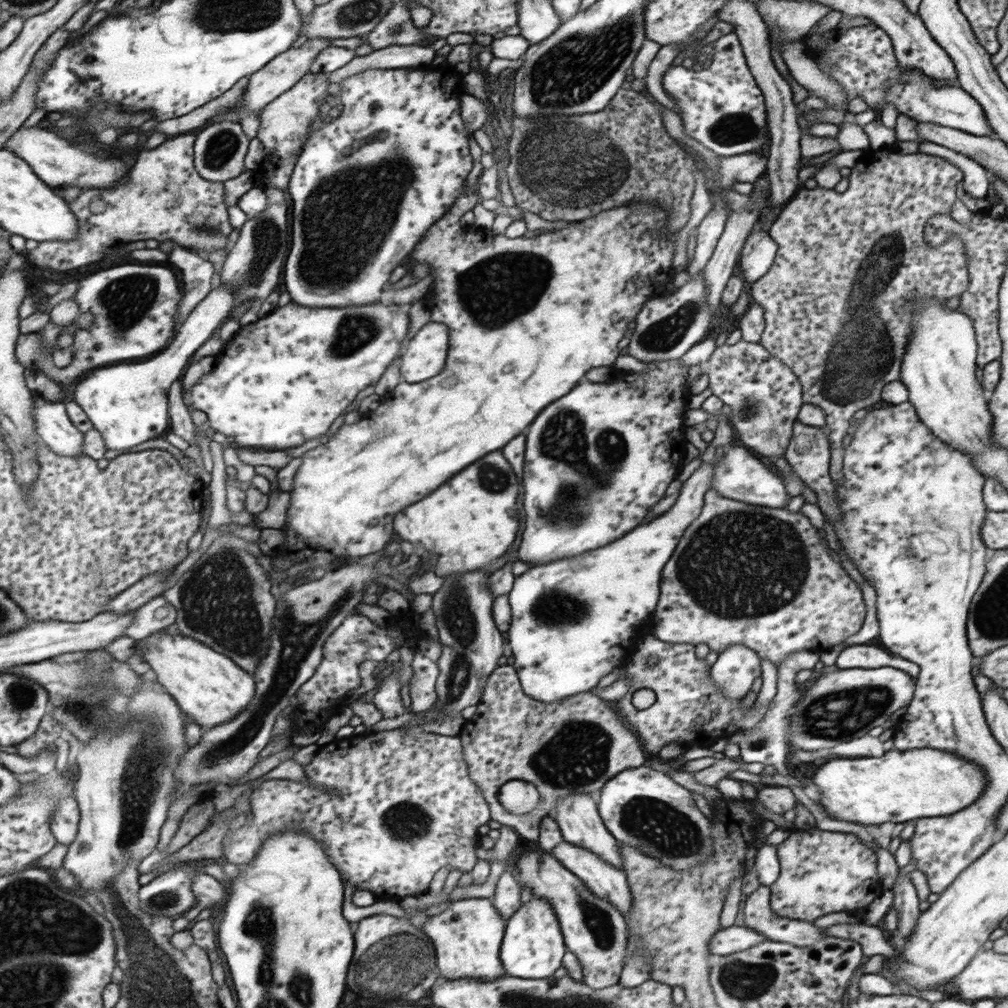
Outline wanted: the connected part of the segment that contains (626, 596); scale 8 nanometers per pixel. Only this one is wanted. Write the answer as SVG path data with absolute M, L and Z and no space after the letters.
M701 462L691 475L682 482L679 494L676 501L671 505L671 508L659 517L651 519L647 524L635 526L628 533L621 536L619 540L611 542L609 546L591 550L589 554L579 554L577 558L565 558L565 560L557 560L557 562L547 562L547 564L530 567L514 578L513 586L506 595L508 606L510 607L510 623L506 630L507 644L509 644L514 658L513 666L515 666L515 669L519 673L520 685L523 687L526 695L543 703L553 703L564 700L565 697L576 696L577 693L591 692L597 686L600 678L609 678L609 674L613 674L613 670L617 670L617 667L629 666L629 662L633 662L633 658L637 658L637 650L641 650L641 648L636 648L636 646L643 640L643 624L645 623L645 619L651 619L651 616L656 613L658 607L661 568L667 562L667 558L671 557L671 552L677 546L679 538L683 536L681 532L685 532L685 529L696 520L696 517L700 516L701 509L704 506L704 493L707 493L709 488L711 488L712 480L712 462Z

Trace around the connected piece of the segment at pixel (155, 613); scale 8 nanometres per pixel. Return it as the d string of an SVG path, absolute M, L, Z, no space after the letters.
M163 595L155 597L142 608L134 612L134 620L125 630L124 636L134 639L136 643L175 625L178 611Z

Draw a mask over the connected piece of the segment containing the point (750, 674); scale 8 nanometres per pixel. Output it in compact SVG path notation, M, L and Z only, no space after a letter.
M737 644L718 654L710 670L713 681L724 690L725 697L743 698L755 677L760 676L760 659L751 648Z

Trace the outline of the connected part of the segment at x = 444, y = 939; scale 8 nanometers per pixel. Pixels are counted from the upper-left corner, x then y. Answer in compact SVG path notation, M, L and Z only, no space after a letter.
M466 898L453 901L441 914L429 915L427 922L420 928L436 946L436 963L442 978L481 978L491 982L506 975L500 958L506 922L490 899Z

